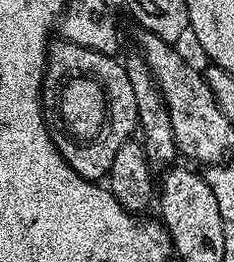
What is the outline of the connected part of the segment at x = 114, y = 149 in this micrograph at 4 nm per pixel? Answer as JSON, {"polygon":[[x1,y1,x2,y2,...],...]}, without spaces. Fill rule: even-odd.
{"polygon":[[57,39,49,46,49,59,45,63,45,78,41,84,41,110,45,112,45,123,53,132,53,142,57,150,63,155,63,159,81,177,86,177,94,183,108,178,111,162,115,160,115,155,119,152,119,147,123,147,125,141,134,136,138,128,137,112,135,111,135,91,131,91,131,79,127,79,127,71,124,64,116,56,108,57,99,51,91,51,87,47,79,47,75,43,64,39]]}

